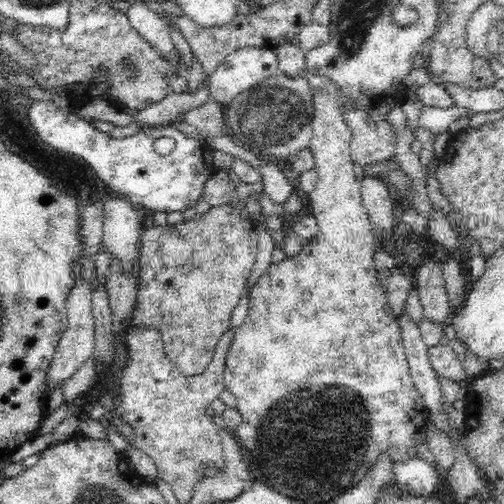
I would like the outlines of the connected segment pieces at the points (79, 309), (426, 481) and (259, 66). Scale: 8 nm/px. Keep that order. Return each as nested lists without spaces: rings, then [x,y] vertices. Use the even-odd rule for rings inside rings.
[[[77,277],[74,288],[70,290],[66,298],[66,310],[68,315],[68,328],[60,340],[57,352],[54,353],[52,364],[48,368],[48,374],[44,378],[46,383],[46,394],[48,394],[56,385],[62,385],[66,379],[70,378],[78,368],[93,356],[95,344],[95,320],[92,312],[92,289]]]
[[[409,458],[395,465],[395,478],[398,493],[429,497],[439,483],[438,466],[422,458]]]
[[[263,45],[258,48],[246,46],[246,48],[238,48],[234,52],[230,52],[224,58],[224,62],[219,64],[217,69],[210,75],[209,100],[219,102],[224,106],[229,105],[240,92],[256,88],[262,84],[263,80],[279,74],[278,65],[279,60],[275,49],[266,48]]]

